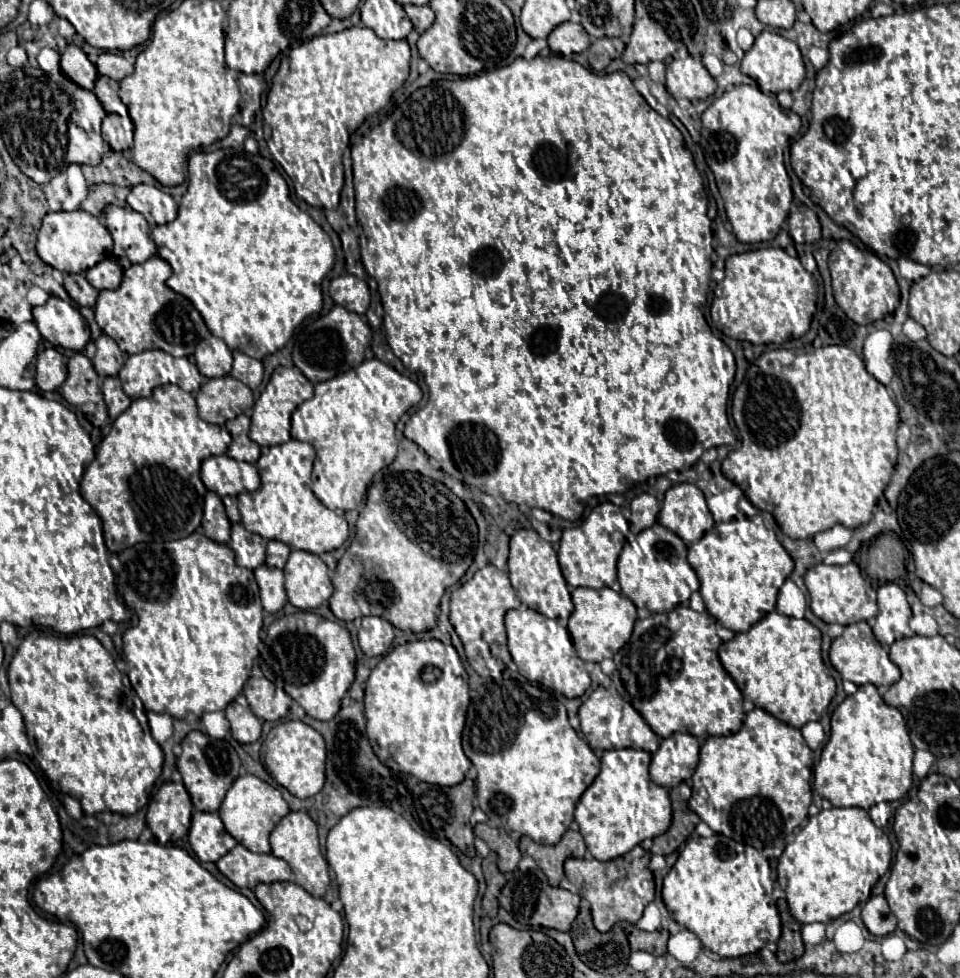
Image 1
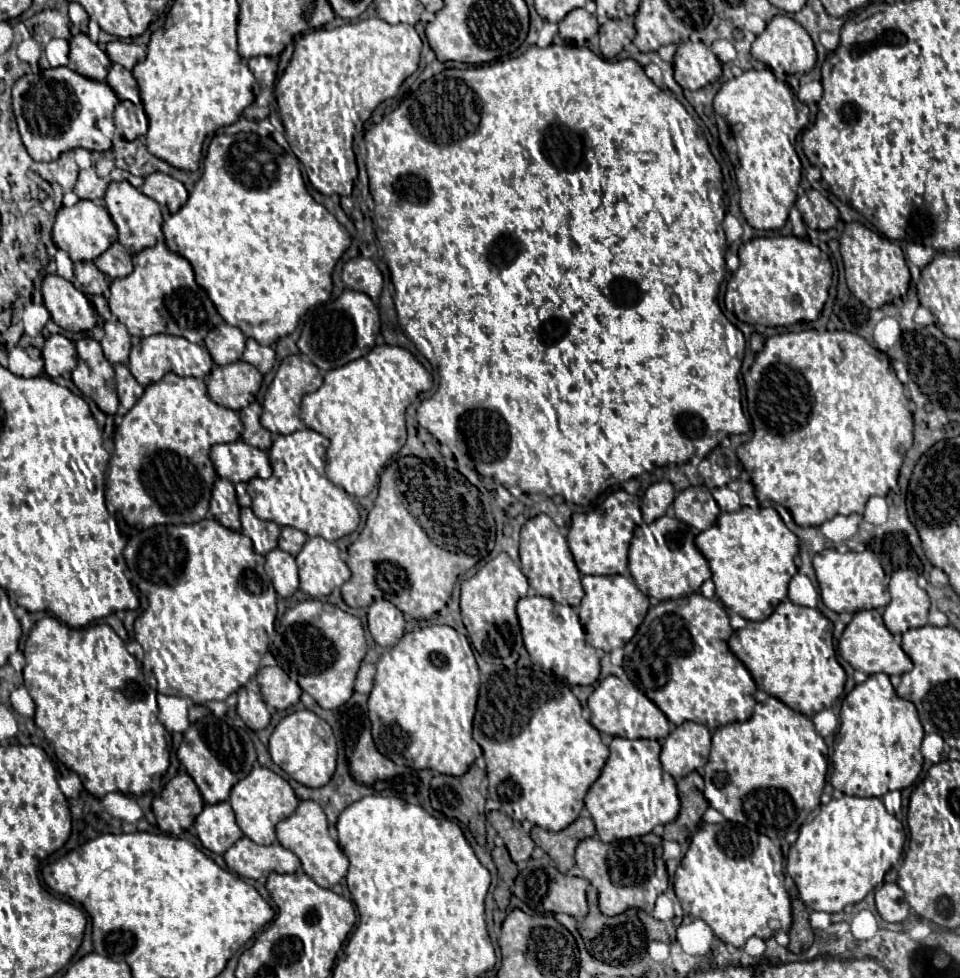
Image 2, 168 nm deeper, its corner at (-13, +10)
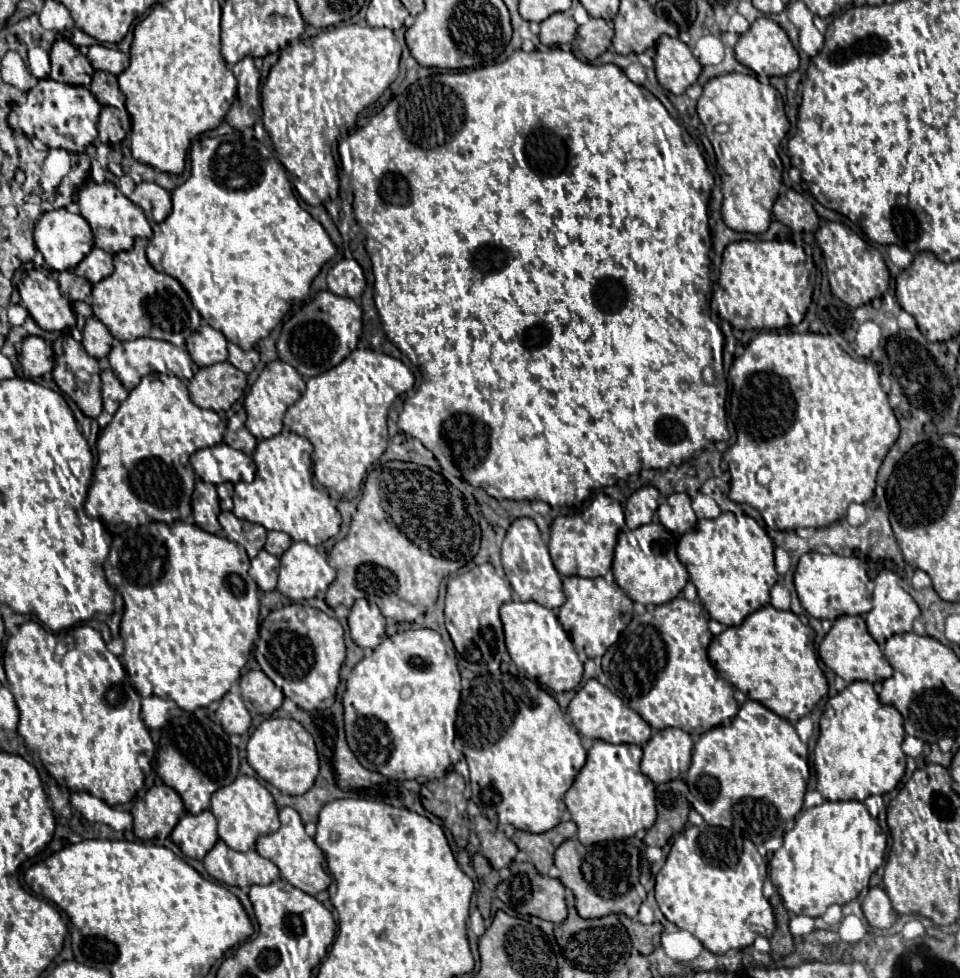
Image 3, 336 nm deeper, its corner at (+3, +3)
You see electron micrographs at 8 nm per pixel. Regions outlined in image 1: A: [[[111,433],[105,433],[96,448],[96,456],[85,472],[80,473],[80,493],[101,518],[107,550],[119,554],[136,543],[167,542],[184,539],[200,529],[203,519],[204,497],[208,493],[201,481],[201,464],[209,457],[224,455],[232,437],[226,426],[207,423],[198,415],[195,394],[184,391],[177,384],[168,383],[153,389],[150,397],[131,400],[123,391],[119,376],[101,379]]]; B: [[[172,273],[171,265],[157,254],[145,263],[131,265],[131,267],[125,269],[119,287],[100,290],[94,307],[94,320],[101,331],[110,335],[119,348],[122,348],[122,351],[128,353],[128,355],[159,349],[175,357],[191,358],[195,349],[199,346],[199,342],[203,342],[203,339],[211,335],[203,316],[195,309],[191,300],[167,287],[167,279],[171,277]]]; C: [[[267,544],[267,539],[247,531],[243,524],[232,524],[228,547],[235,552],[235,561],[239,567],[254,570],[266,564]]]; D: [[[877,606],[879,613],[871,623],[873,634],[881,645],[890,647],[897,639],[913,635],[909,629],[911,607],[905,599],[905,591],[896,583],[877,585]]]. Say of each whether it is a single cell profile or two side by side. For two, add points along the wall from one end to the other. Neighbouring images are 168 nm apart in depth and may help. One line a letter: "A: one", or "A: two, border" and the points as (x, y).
A: two, border (132, 400), (129, 406), (111, 423)
B: one
C: one
D: one

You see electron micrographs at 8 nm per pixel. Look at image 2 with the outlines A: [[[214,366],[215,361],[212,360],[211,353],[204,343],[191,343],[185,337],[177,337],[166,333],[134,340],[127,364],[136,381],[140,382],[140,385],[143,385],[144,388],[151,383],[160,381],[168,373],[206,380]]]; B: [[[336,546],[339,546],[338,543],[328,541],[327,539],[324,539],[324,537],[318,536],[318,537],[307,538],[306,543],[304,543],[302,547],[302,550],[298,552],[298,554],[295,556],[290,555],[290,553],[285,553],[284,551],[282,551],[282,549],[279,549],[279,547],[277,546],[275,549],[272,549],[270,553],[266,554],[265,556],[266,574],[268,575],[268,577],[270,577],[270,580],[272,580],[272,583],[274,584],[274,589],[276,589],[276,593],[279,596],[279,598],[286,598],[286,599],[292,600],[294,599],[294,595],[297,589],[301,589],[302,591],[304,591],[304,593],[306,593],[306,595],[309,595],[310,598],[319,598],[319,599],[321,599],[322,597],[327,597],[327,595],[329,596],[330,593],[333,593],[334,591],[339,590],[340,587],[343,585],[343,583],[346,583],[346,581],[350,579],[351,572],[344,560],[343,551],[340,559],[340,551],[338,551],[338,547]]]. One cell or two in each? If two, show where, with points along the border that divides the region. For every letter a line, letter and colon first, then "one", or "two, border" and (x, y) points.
A: one
B: two, border (295, 556), (297, 572), (299, 588)

